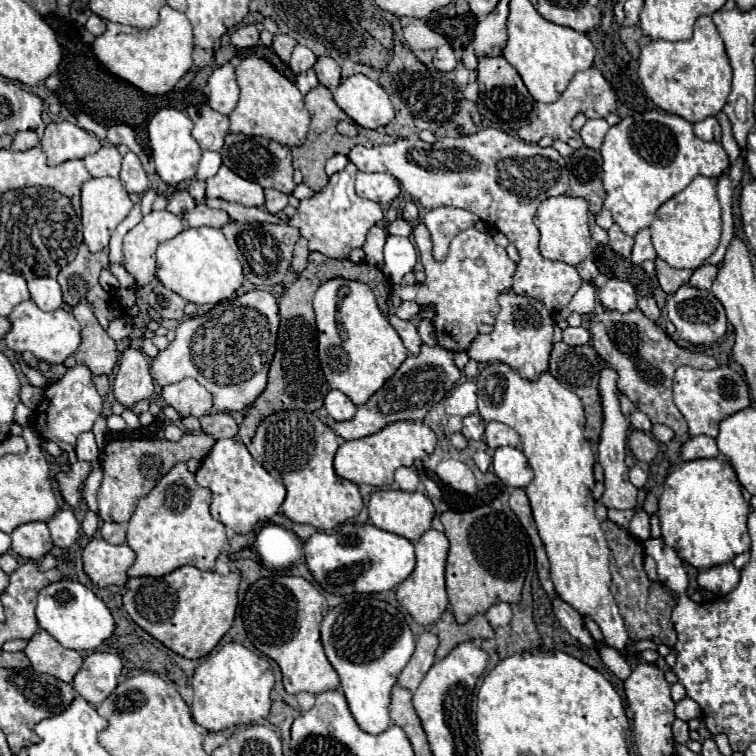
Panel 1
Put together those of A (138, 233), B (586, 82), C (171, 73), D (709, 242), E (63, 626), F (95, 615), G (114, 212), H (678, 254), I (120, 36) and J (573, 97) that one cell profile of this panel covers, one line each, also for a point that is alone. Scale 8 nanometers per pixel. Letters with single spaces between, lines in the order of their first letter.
A
B J
C I
D H
E F
G

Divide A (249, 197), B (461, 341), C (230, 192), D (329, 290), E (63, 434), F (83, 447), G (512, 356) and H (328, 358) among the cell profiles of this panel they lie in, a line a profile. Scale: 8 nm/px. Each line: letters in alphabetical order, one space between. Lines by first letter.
A C
B
D H
E
F
G

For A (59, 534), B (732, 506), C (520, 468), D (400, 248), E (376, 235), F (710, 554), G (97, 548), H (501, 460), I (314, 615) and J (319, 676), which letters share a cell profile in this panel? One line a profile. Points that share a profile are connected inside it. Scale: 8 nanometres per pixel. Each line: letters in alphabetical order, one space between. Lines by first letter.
A
B F
C H
D
E
G
I J

